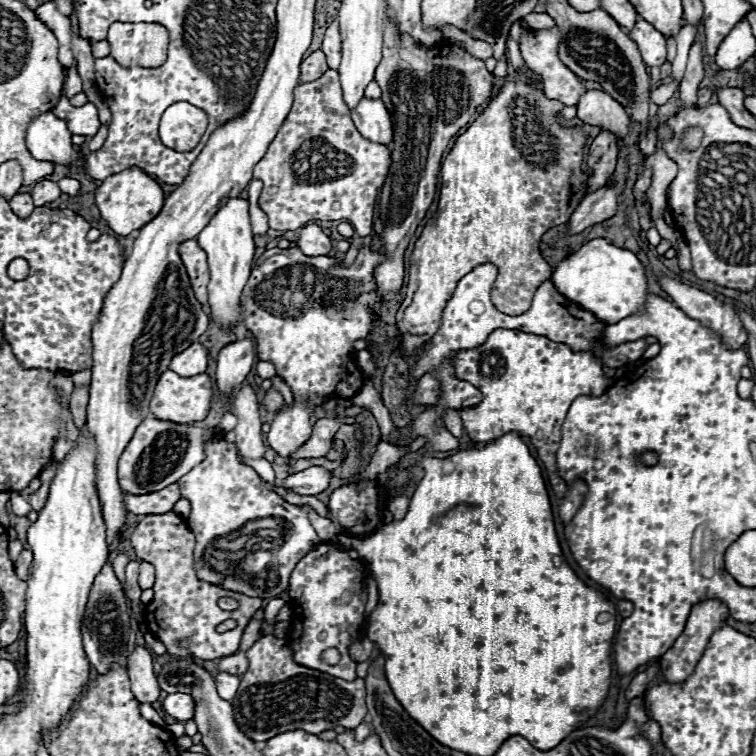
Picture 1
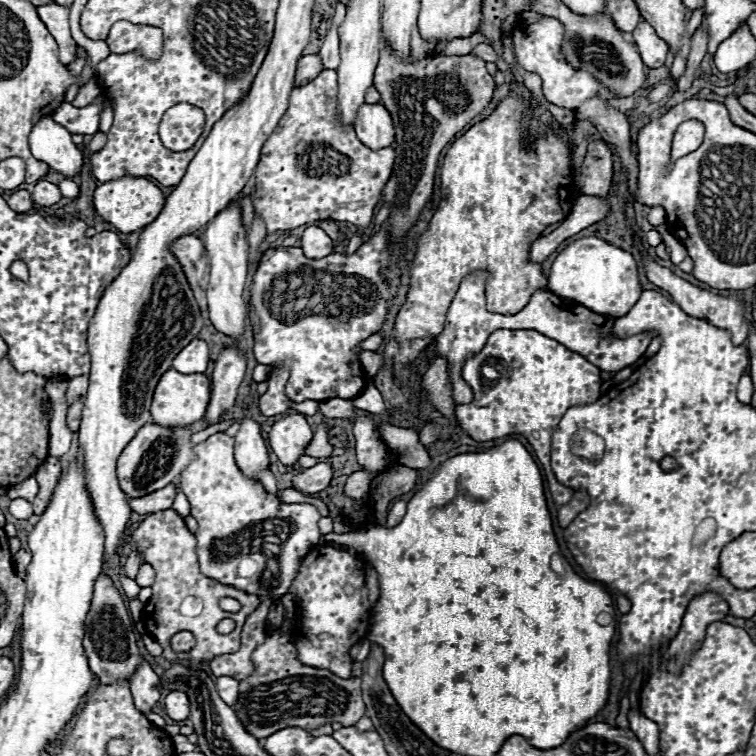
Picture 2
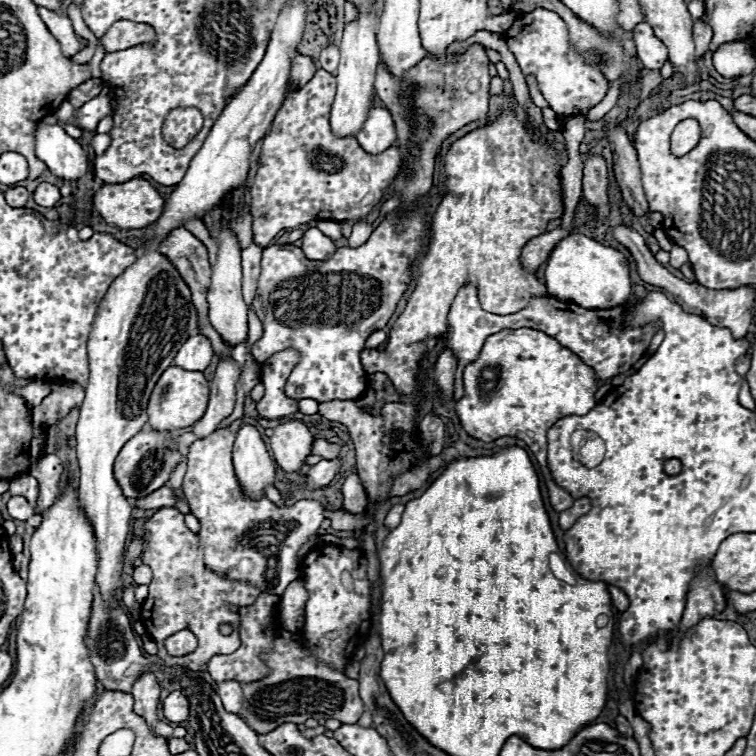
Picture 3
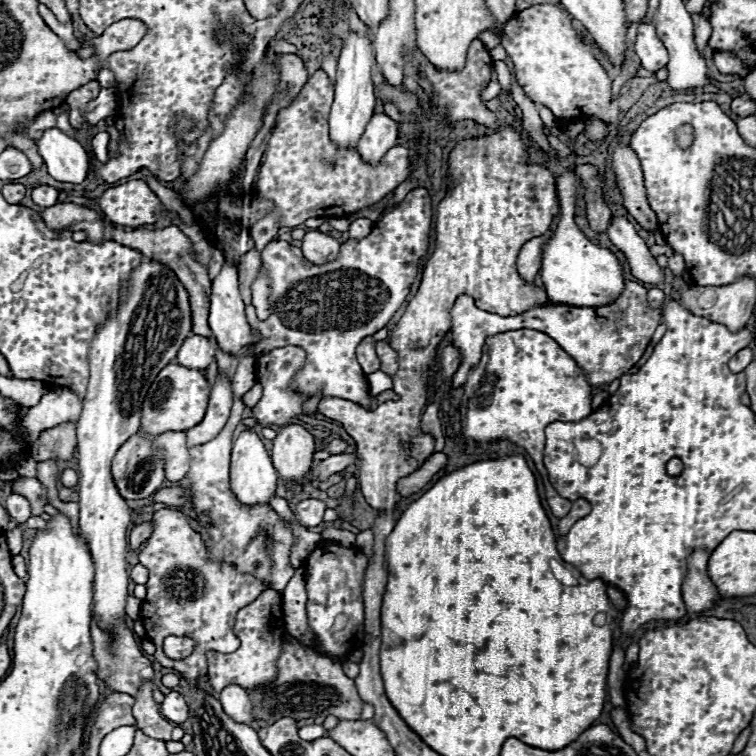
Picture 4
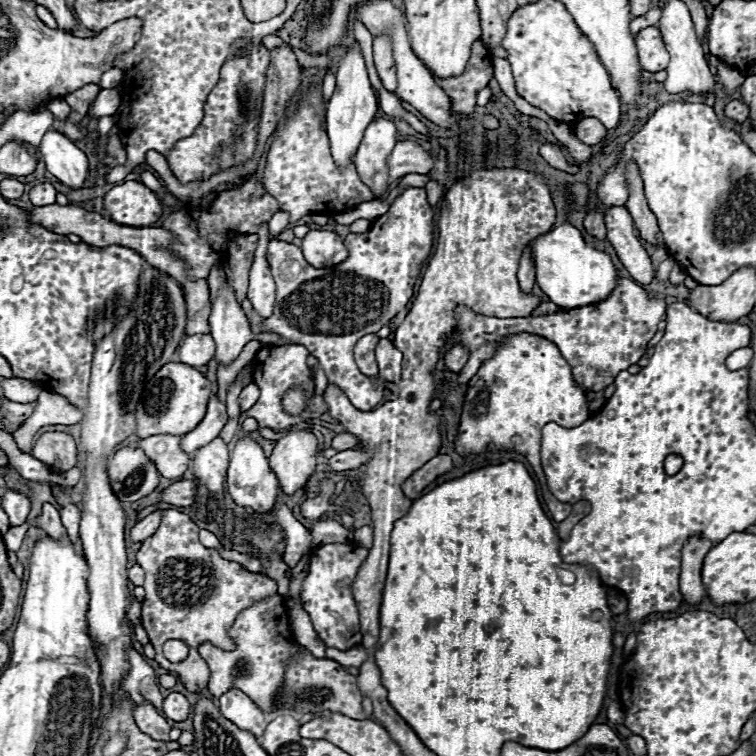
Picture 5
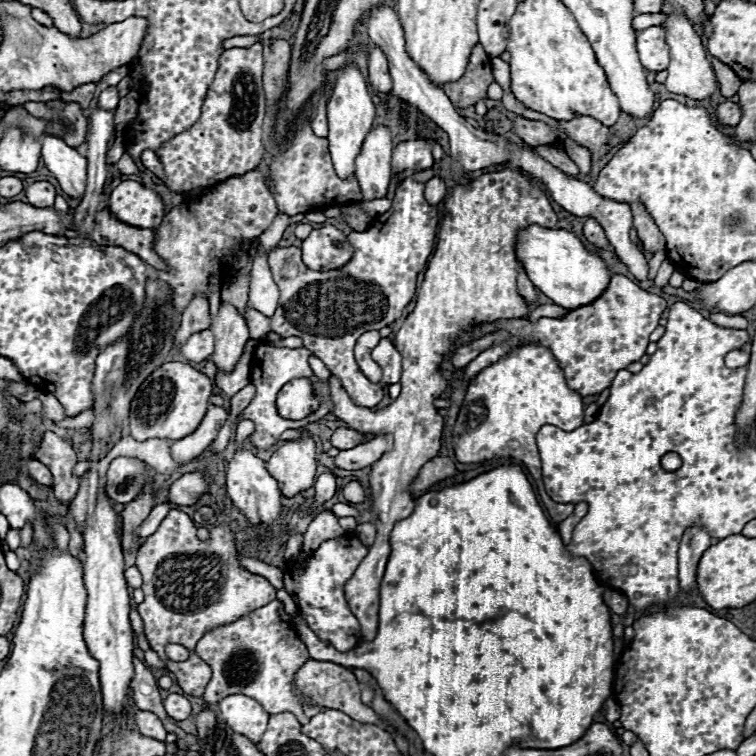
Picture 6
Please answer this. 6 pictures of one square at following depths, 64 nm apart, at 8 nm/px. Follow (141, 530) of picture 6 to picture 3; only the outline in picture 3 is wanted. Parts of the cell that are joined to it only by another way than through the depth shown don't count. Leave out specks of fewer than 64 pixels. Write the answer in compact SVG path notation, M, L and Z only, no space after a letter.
M134 536L134 540L132 540L132 544L128 546L128 550L126 550L126 566L130 568L130 570L134 570L134 562L140 558L140 554L142 554L142 540L138 538L138 536Z

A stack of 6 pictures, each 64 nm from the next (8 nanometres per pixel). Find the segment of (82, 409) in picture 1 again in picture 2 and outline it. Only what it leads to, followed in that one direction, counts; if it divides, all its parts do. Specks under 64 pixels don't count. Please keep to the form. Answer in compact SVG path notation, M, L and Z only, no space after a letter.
M78 396L70 408L68 408L68 418L66 418L66 424L72 432L76 432L80 428L80 420L82 420L82 406L84 406L84 396Z

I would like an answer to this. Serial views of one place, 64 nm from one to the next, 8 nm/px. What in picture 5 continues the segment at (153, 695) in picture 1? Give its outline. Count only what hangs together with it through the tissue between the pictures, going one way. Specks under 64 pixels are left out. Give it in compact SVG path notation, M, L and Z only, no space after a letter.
M142 702L142 704L136 704L134 706L134 720L138 724L138 728L148 734L150 738L156 738L156 740L164 740L168 742L170 740L170 730L172 726L166 722L164 716L160 716L156 712L156 708L150 704L150 702Z

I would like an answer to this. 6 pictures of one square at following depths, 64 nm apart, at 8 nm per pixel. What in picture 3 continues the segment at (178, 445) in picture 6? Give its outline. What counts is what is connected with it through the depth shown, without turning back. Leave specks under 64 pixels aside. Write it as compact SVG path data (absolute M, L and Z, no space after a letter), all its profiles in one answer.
M232 356L220 358L216 372L214 372L214 380L210 384L208 408L206 408L204 416L194 424L196 436L200 436L200 438L210 436L216 430L216 426L232 414L234 400L236 400L238 376L240 376L238 362Z

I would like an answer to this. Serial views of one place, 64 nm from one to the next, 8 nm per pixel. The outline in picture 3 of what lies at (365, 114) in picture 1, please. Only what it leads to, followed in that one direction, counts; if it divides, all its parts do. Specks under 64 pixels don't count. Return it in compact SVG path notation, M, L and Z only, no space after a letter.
M376 106L368 110L366 122L360 134L356 134L356 138L360 146L370 154L380 154L382 150L390 148L396 140L396 130L390 112L386 108L376 108Z

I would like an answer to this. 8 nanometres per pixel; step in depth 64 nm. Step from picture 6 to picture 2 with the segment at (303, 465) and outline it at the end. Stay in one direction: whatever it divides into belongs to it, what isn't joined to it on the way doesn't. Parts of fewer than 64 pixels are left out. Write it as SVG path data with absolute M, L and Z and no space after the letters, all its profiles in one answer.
M300 412L282 416L272 424L270 432L272 440L268 434L268 442L272 442L272 450L284 466L294 466L312 440L312 430Z

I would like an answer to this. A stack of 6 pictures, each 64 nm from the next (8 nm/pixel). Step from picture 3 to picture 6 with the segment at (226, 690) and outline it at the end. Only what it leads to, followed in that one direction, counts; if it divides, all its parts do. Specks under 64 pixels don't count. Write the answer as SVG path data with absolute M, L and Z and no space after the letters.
M230 694L218 702L218 708L220 718L232 726L234 732L248 736L254 744L260 742L270 716L256 700L244 694Z

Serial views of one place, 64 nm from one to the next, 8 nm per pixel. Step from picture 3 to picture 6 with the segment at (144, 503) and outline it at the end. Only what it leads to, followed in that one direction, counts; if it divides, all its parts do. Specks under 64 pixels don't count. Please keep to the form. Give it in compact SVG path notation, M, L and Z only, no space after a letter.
M200 472L184 474L170 486L168 502L176 504L176 506L192 506L192 504L196 504L198 496L204 494L206 490L208 490L208 482Z

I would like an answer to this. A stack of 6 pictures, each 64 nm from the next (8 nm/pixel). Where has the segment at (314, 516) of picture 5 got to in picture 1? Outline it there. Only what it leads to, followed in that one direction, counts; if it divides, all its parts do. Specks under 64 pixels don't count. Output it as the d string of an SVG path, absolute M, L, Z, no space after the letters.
M216 438L206 446L206 460L178 480L182 498L190 500L190 530L196 534L194 568L200 580L250 598L276 598L288 588L294 566L320 544L306 510L286 504L268 490L258 474L240 462L232 442Z

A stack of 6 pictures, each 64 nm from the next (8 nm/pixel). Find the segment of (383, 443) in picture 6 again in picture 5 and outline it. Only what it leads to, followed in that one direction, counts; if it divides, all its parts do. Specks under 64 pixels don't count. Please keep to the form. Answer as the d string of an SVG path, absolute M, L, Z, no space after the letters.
M344 450L344 452L338 452L336 456L332 456L328 460L326 472L352 470L352 468L358 468L358 466L362 466L366 462L368 462L368 454L366 452L362 452L362 450Z

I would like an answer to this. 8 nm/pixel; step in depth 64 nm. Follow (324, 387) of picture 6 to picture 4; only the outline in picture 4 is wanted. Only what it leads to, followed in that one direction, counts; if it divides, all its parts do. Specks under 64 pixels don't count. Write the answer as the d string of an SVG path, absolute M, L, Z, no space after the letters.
M284 346L284 348L276 348L264 356L260 356L256 360L256 378L258 382L264 386L264 394L260 398L260 402L252 408L254 418L260 424L276 424L276 426L284 426L290 424L296 416L304 414L302 412L302 402L304 398L300 394L292 394L288 390L288 382L290 378L300 370L300 366L306 360L306 352L298 346Z

